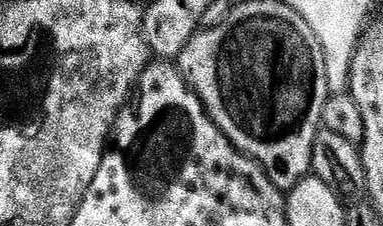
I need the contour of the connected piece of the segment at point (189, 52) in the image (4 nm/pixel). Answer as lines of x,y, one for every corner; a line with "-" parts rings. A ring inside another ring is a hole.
199,30
189,39
187,46
181,51
179,57
179,71
184,76
186,84
201,100
201,104
205,107
205,112
212,120
213,125
237,147
237,151
243,152
246,156
255,160
274,186
282,190
292,188
294,184
298,184
300,180
310,175
313,166
313,136
307,134
307,122
295,122
295,128
293,128
295,132
306,134
305,136
293,136
293,138
287,138
279,144
259,144
257,140
241,134
241,130
237,130
233,126
233,122
229,120
227,112
221,106
219,94
217,94
215,54
217,54
217,48
211,48
207,44
207,33
204,30

